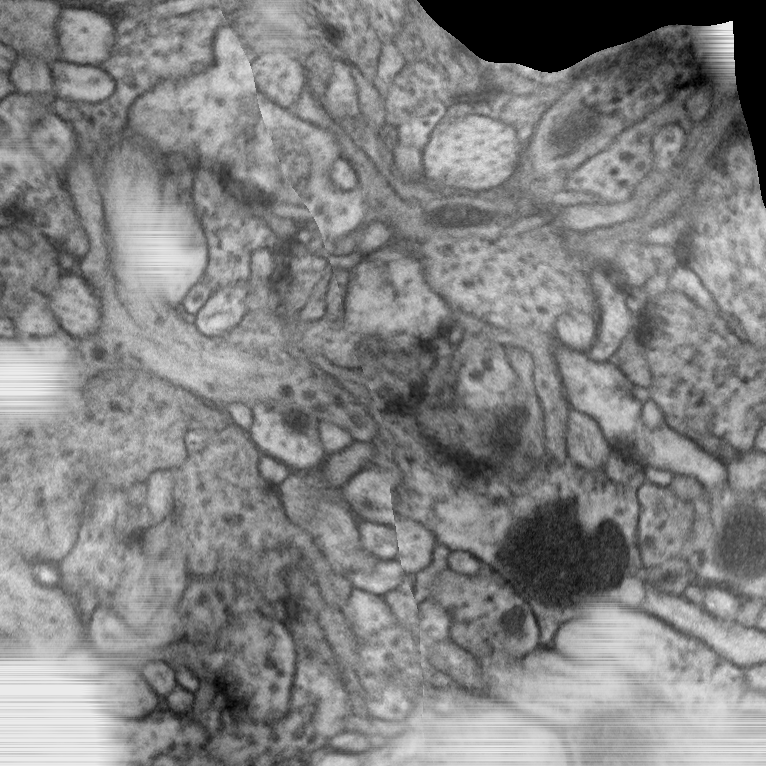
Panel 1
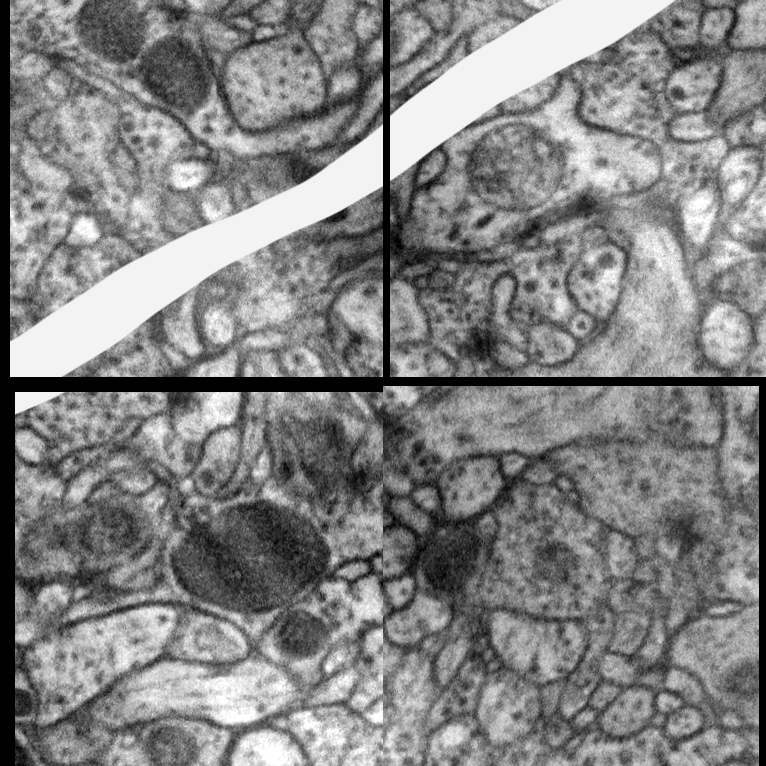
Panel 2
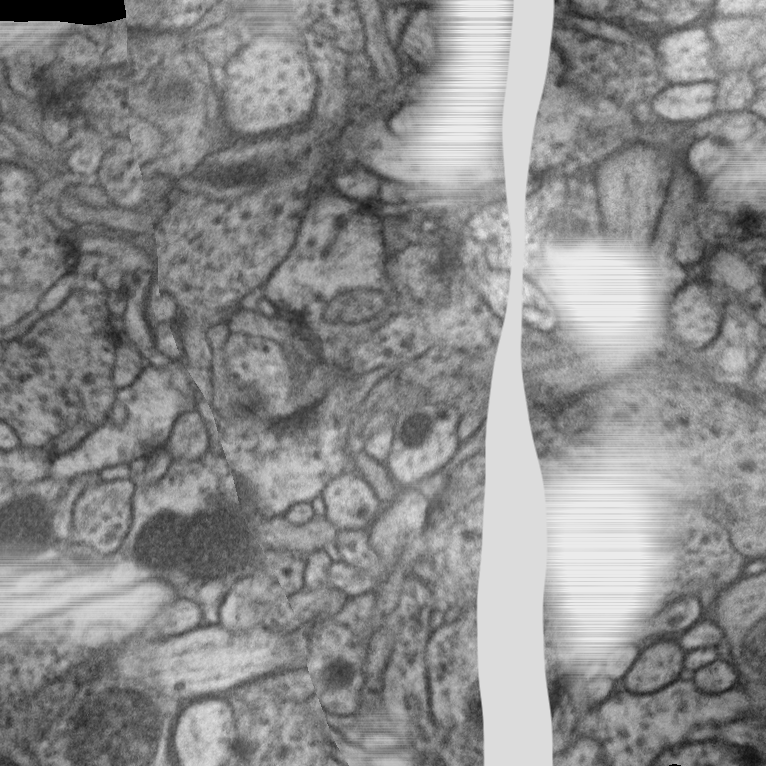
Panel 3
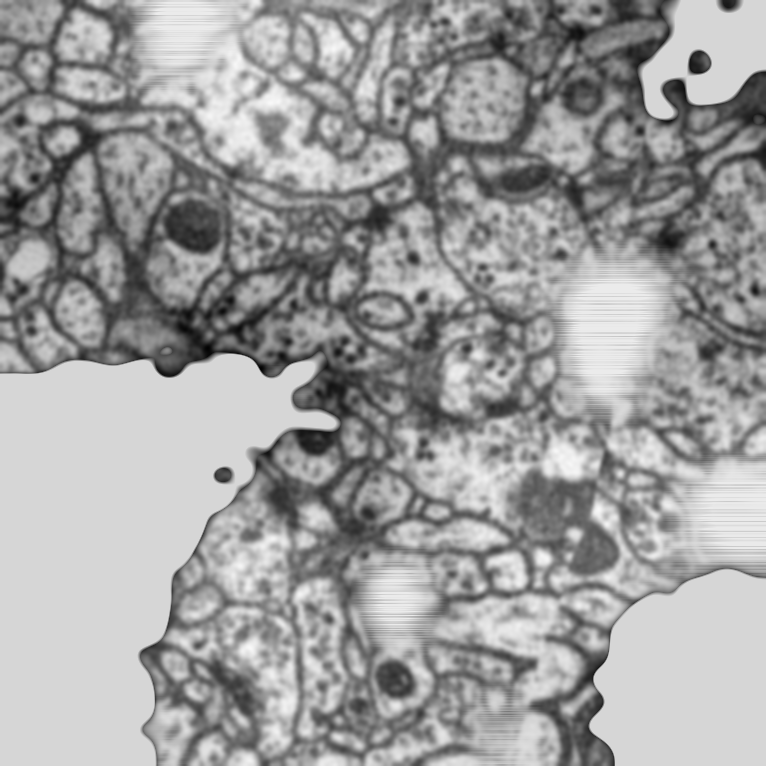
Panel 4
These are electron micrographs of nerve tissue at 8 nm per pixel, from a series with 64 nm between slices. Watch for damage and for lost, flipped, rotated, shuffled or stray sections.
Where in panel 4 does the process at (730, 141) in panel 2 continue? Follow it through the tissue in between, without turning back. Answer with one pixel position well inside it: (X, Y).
(36, 66)

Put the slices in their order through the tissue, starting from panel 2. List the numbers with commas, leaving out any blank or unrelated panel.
2, 1, 3, 4

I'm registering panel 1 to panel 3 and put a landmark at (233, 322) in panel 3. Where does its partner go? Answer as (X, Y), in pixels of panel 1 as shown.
(498, 346)

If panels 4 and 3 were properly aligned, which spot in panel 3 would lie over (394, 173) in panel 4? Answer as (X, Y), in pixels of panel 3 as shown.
(357, 159)

